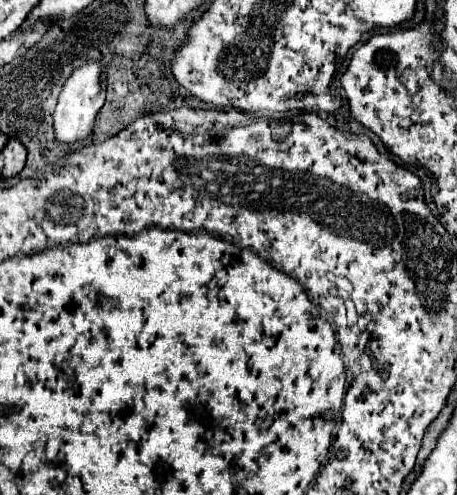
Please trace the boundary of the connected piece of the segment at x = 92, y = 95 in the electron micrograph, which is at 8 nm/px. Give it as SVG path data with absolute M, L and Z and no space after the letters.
M89 61L83 67L75 69L71 77L65 81L63 91L59 95L57 109L53 113L53 129L57 143L75 143L87 139L93 133L95 115L105 103L105 75L99 61Z

